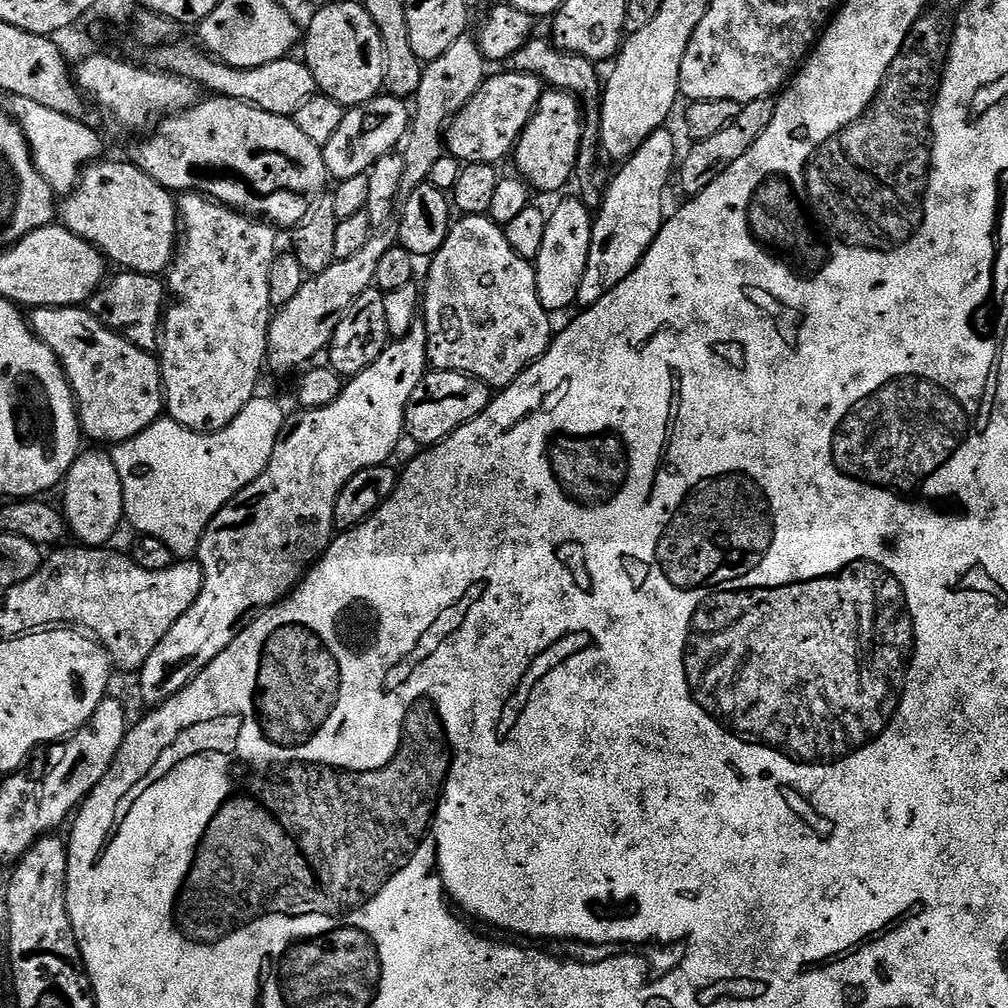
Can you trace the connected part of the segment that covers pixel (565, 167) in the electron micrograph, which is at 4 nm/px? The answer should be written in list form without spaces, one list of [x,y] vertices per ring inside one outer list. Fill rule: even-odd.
[[[541,91],[536,112],[525,126],[514,149],[515,171],[535,191],[537,188],[540,192],[556,192],[559,188],[566,187],[568,179],[573,179],[583,136],[584,118],[580,101],[569,92]]]

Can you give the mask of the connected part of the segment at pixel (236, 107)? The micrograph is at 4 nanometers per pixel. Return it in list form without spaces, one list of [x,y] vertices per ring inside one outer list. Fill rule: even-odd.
[[[212,96],[201,99],[184,112],[164,117],[148,138],[145,144],[137,146],[134,163],[150,174],[154,182],[173,194],[206,196],[246,216],[263,218],[280,230],[292,228],[295,224],[303,225],[313,204],[325,195],[329,187],[330,165],[324,161],[324,149],[310,142],[310,138],[298,130],[295,119],[258,110],[253,104],[234,98]]]

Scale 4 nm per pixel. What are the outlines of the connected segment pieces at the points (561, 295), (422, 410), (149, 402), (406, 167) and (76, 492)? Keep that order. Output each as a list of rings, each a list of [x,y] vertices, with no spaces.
[[[564,200],[553,212],[547,213],[546,235],[542,237],[542,250],[534,261],[536,289],[542,306],[549,314],[557,314],[563,308],[573,307],[578,298],[578,286],[582,286],[582,274],[586,274],[586,262],[590,258],[593,213],[583,200]]]
[[[425,371],[418,382],[414,394],[404,415],[404,431],[407,439],[412,439],[416,446],[441,444],[454,430],[473,420],[486,410],[490,399],[490,389],[481,380],[474,379],[464,372]]]
[[[87,307],[74,308],[34,308],[30,312],[32,333],[46,342],[58,358],[72,392],[76,396],[76,411],[80,413],[80,430],[100,446],[115,446],[133,440],[142,430],[146,430],[154,421],[165,415],[164,383],[160,373],[159,359],[152,352],[138,350],[124,336],[110,330],[101,320],[94,318]]]
[[[466,34],[442,54],[442,58],[434,58],[423,65],[422,82],[418,82],[418,90],[414,97],[414,111],[410,116],[408,134],[402,144],[404,165],[402,166],[401,193],[414,191],[419,184],[428,183],[430,170],[438,160],[446,156],[446,133],[448,124],[474,98],[486,79],[486,61],[480,53],[475,35]]]
[[[104,450],[83,451],[77,456],[64,479],[64,504],[62,511],[69,531],[85,547],[105,547],[120,524],[124,522],[124,495],[122,482],[118,477],[111,455]]]

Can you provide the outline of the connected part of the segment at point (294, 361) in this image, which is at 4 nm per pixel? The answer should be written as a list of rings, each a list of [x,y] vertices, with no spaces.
[[[384,230],[373,234],[370,242],[366,242],[359,254],[333,262],[325,272],[309,275],[302,290],[298,290],[298,294],[294,294],[290,302],[279,305],[278,311],[273,315],[272,324],[268,328],[267,367],[276,372],[290,372],[294,368],[303,369],[312,362],[307,360],[314,359],[319,352],[321,355],[332,341],[338,322],[354,302],[354,298],[358,298],[358,294],[362,294],[367,288],[373,287],[378,262],[385,256],[386,250],[393,247],[393,233]]]

